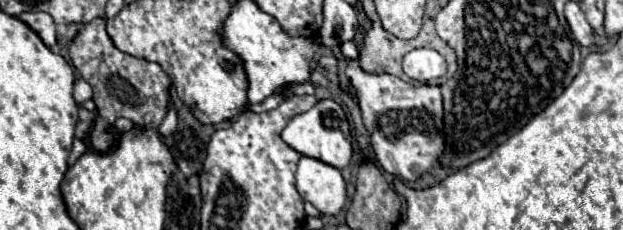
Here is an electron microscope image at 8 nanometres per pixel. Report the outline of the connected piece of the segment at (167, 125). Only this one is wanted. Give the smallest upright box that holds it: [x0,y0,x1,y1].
[157,106,177,138]

